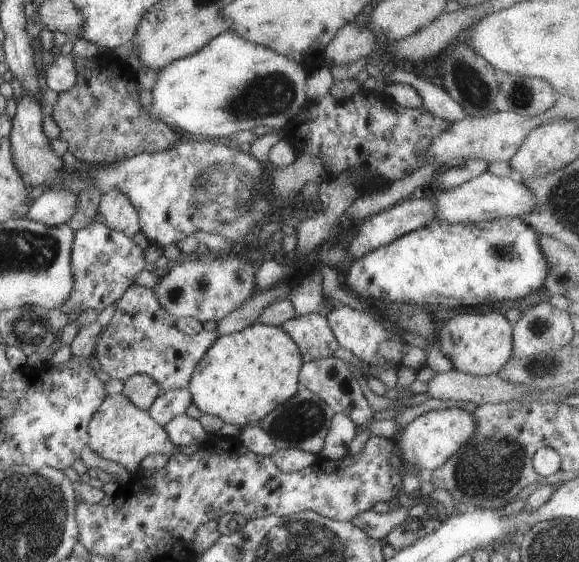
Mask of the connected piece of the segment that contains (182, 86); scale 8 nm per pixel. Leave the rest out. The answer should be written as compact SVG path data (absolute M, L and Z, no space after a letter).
M227 29L193 54L172 60L158 70L145 116L202 140L225 141L229 134L257 126L281 129L306 104L307 71L295 60Z

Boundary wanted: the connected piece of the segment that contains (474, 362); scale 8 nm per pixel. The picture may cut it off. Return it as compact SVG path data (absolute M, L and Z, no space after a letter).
M501 314L453 315L449 322L439 326L439 350L449 358L453 369L468 375L490 375L496 372L511 356L511 324Z

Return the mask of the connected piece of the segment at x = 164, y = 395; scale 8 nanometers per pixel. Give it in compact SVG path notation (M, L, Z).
M187 387L166 389L153 399L147 408L147 414L159 425L164 426L173 416L183 414L191 404L191 394Z

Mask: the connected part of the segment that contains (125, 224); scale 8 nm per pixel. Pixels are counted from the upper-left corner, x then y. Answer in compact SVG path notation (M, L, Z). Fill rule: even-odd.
M111 188L109 192L100 196L96 210L101 214L101 220L103 219L101 224L107 226L109 230L122 232L127 238L131 238L140 230L139 219L133 204L117 188Z

